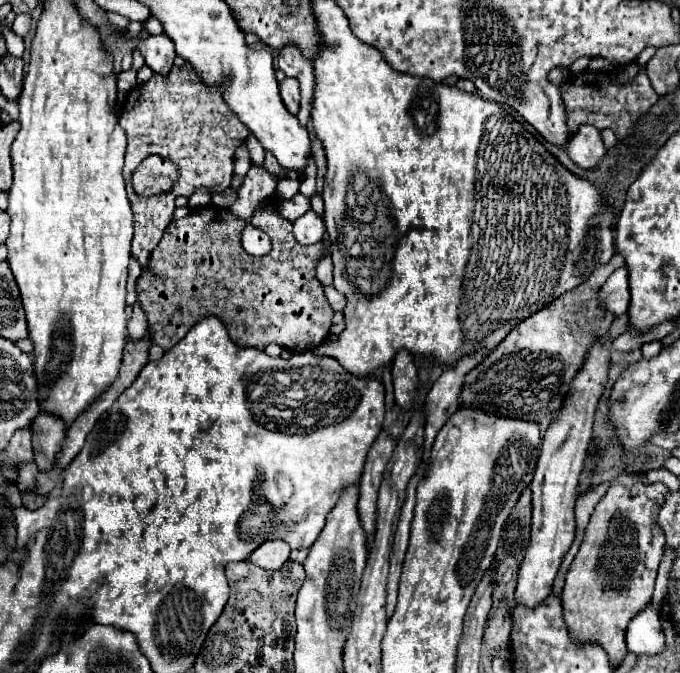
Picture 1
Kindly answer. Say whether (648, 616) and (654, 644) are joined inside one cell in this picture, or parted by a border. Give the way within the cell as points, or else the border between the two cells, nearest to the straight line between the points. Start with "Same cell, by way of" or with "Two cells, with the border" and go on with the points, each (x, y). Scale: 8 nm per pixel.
Same cell, by way of (645, 630)

